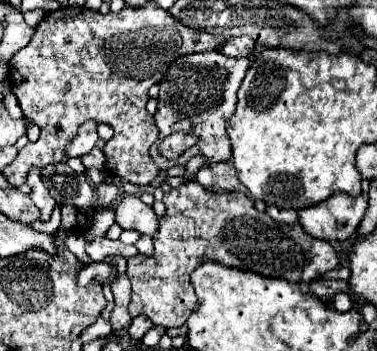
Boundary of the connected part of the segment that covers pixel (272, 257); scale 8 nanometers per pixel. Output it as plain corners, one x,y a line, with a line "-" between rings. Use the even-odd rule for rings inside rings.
187,181
171,189
171,193
165,193
163,203
167,213
159,221
159,231
153,237
155,253
151,257
139,253
127,259
127,277
133,285
131,317
145,315
161,327
185,325
197,304
189,275
205,259
279,277
289,283
311,283
341,265
339,255
327,241
309,237
299,223
285,225
273,221
267,213
259,213
243,191
213,193
199,183

